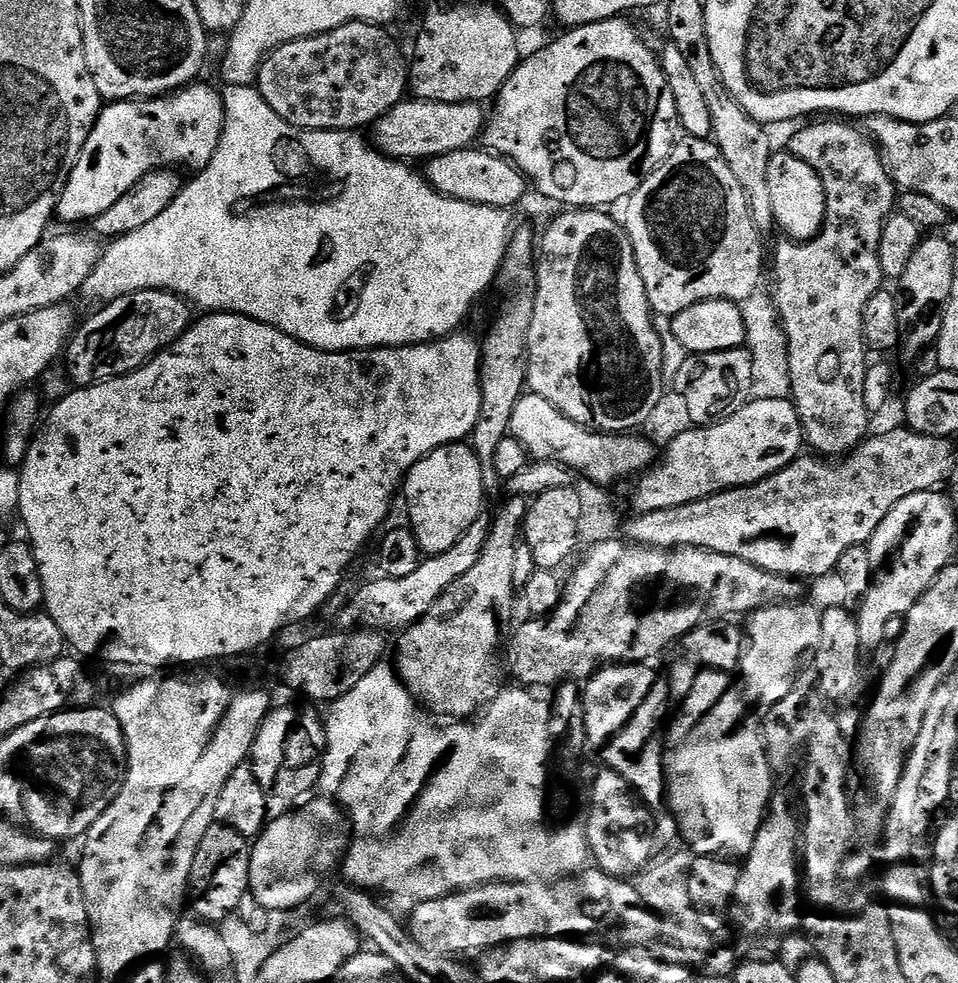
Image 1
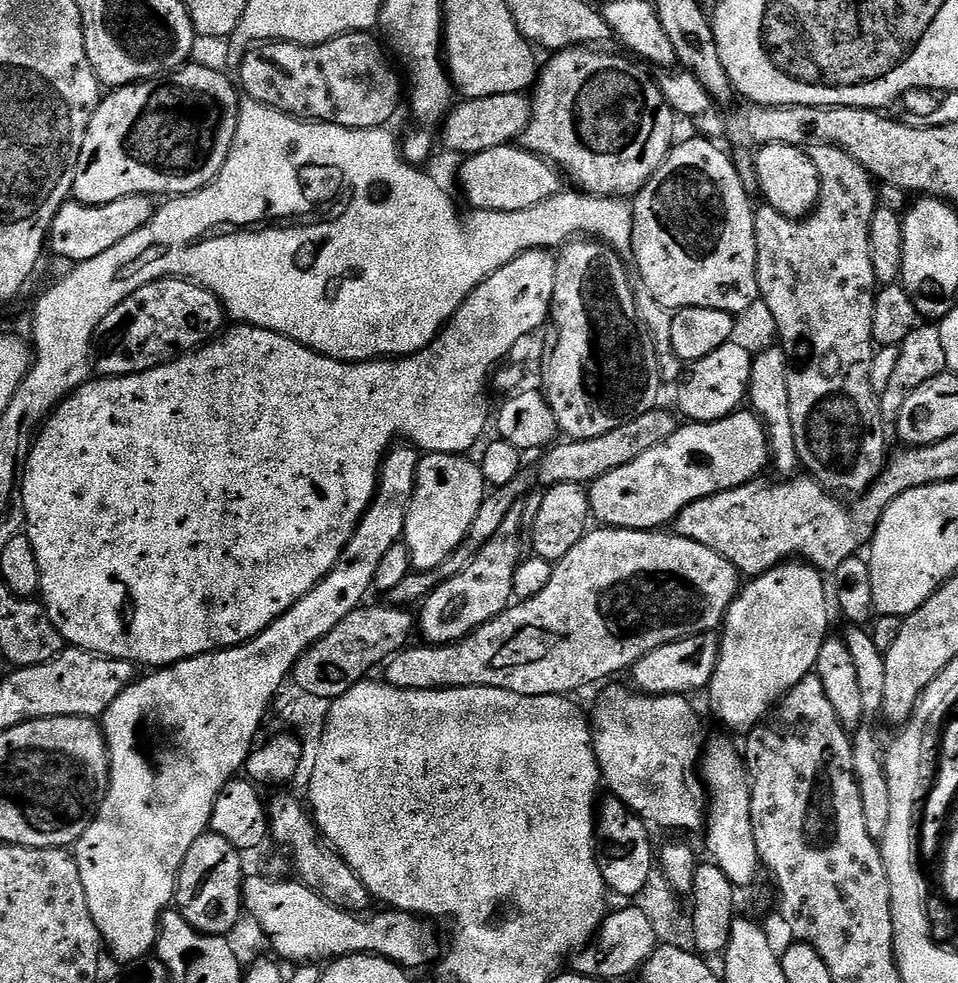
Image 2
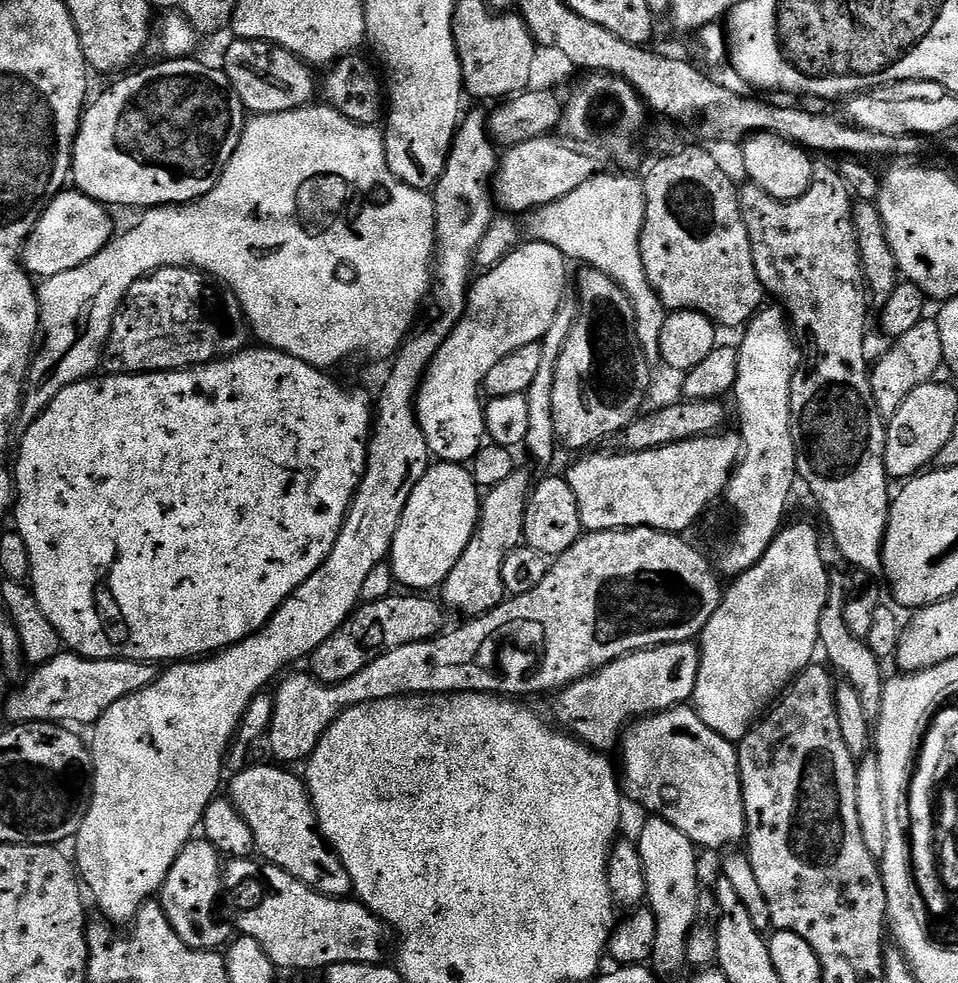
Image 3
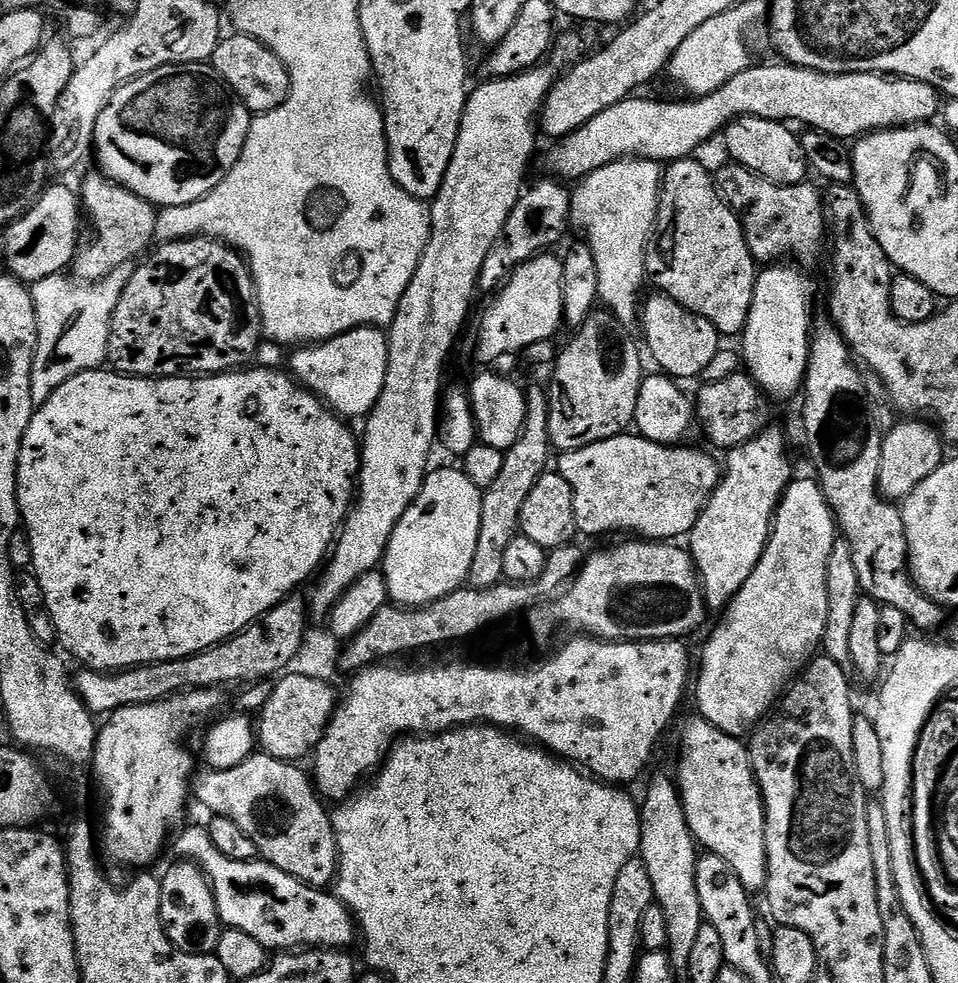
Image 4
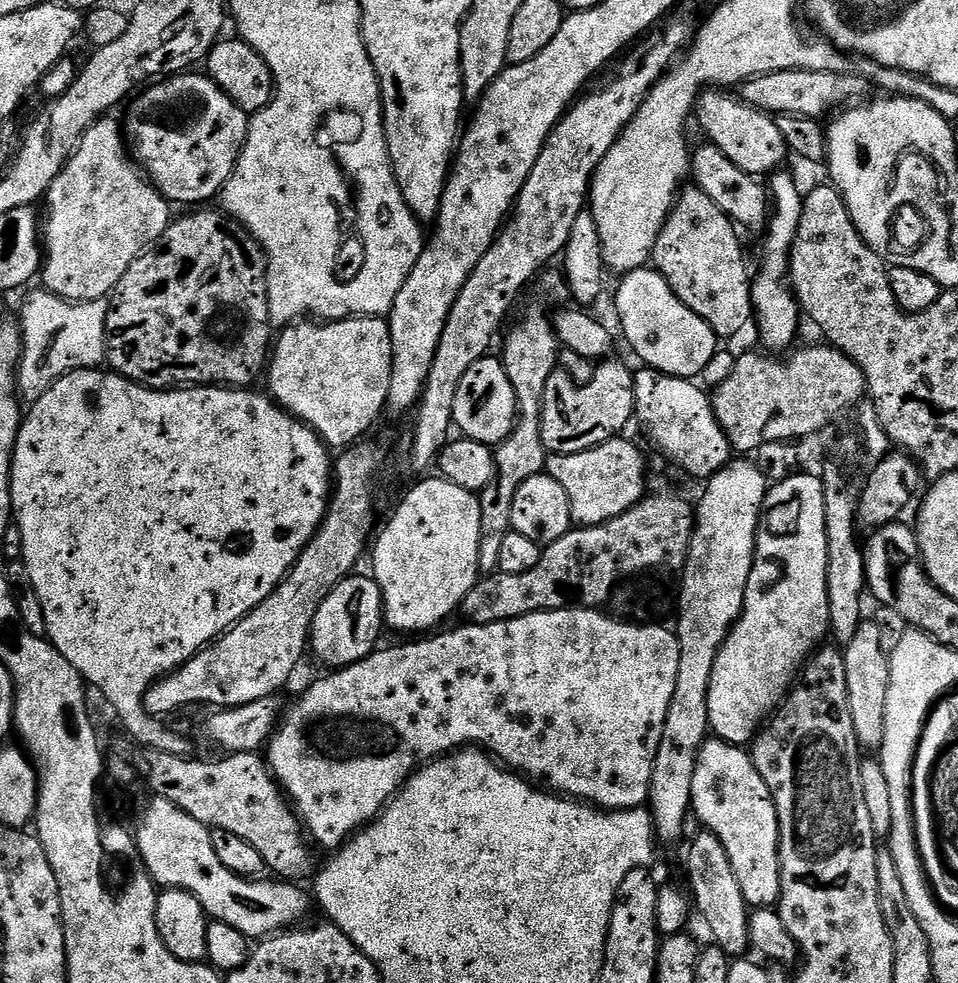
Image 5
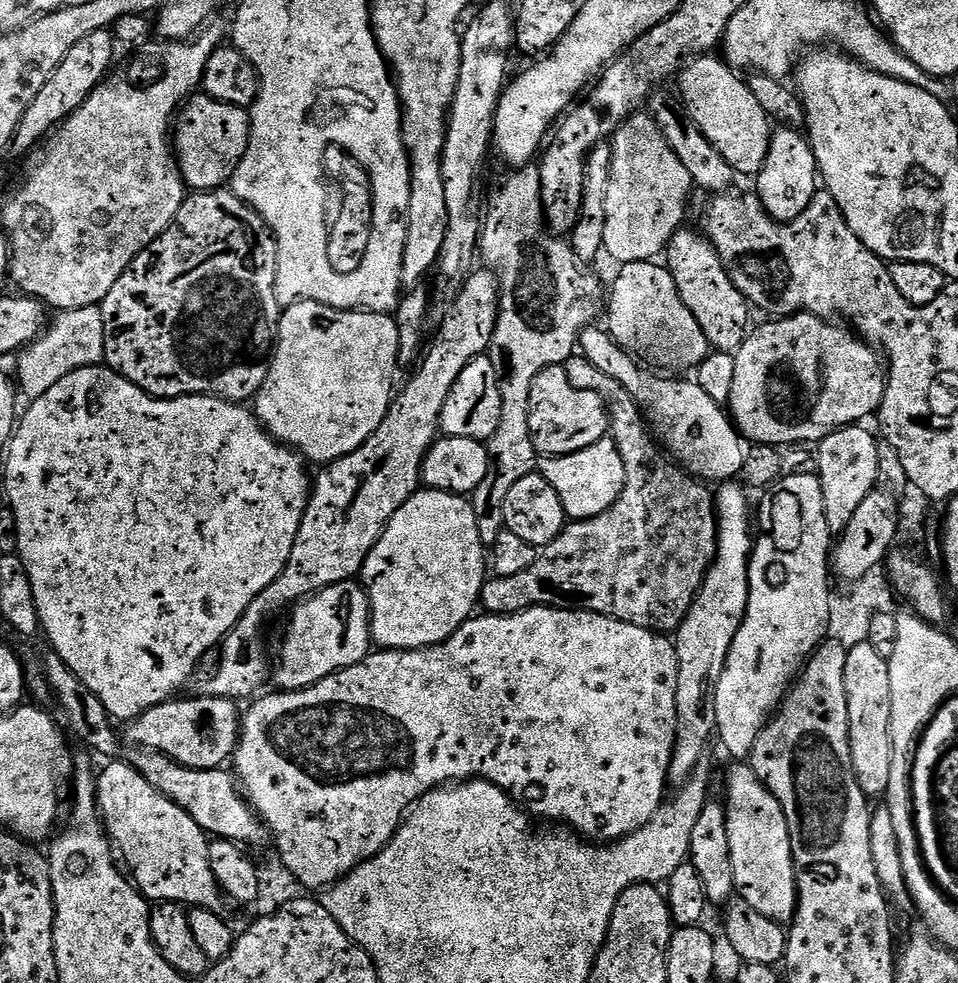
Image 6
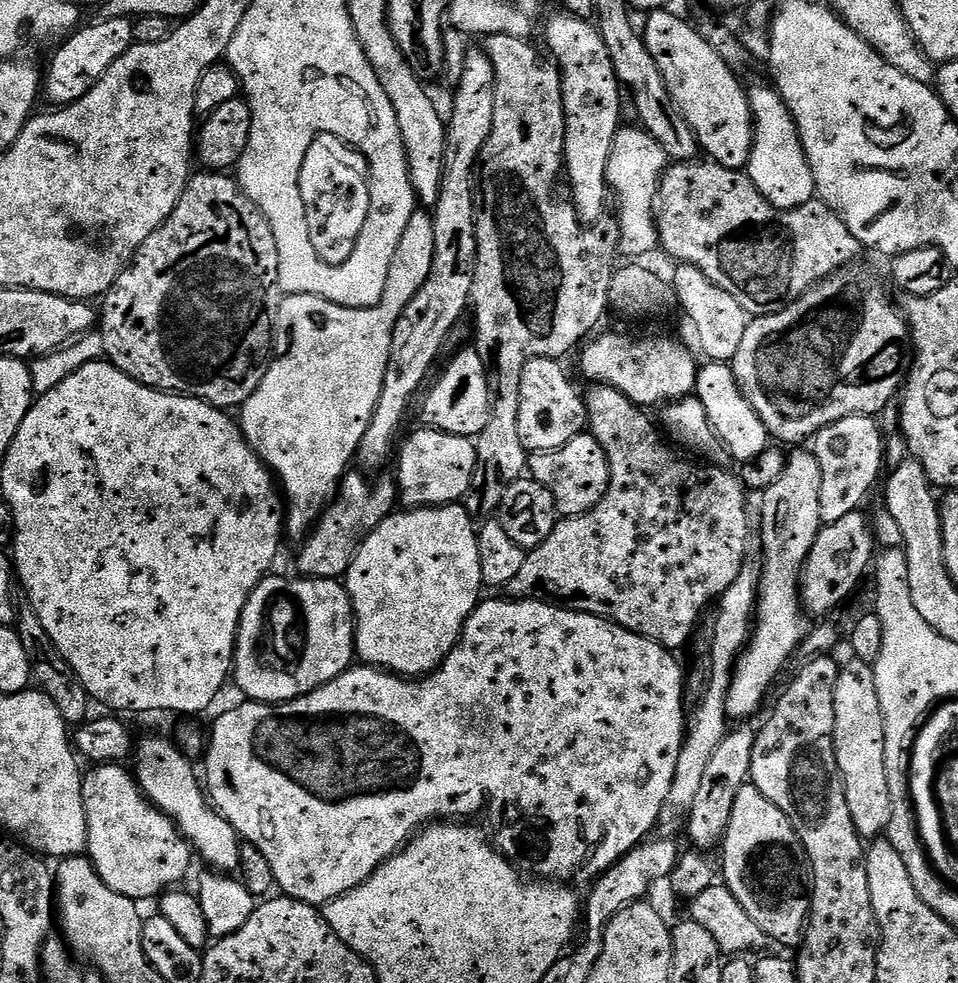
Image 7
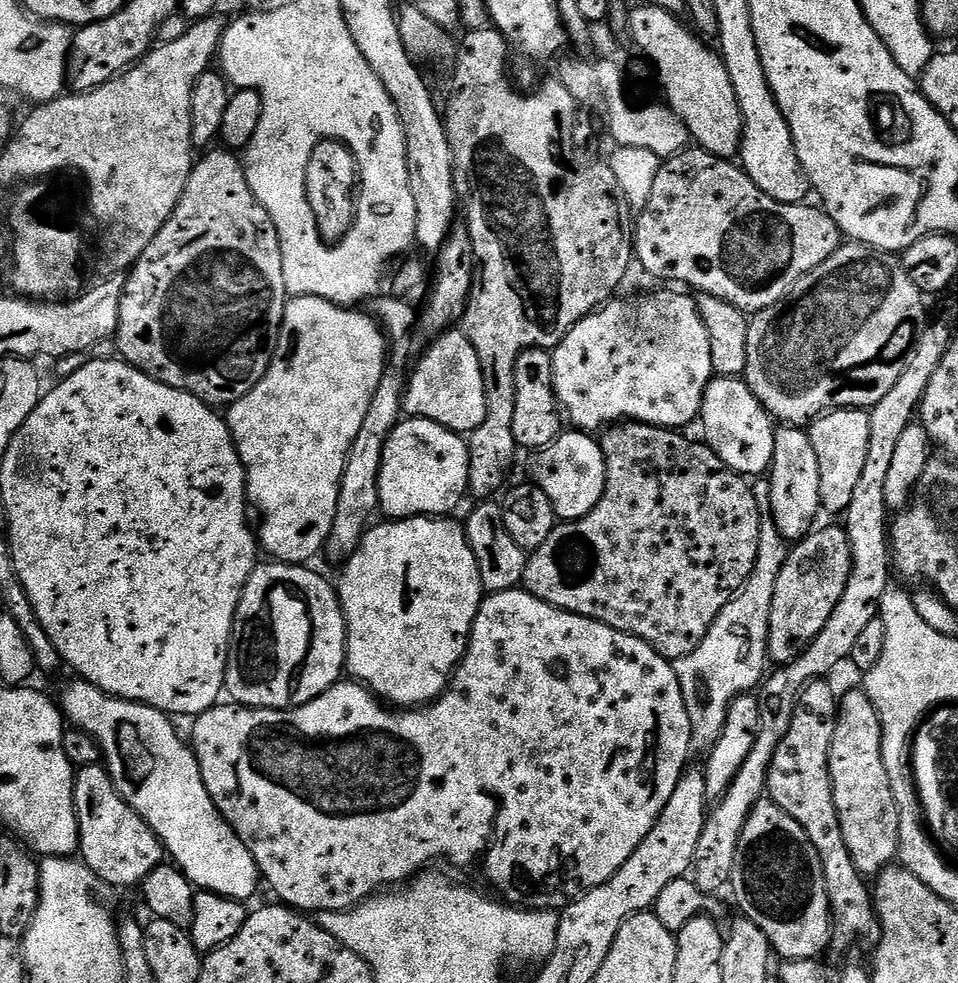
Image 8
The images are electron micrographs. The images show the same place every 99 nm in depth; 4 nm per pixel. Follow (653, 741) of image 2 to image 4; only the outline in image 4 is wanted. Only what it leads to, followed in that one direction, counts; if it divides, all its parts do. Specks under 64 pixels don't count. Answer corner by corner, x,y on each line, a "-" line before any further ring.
695,718
684,724
680,732
680,761
676,764
674,779
680,790
680,801
686,814
686,822
692,831
692,837
705,853
713,852
724,859
730,870
738,874
742,886
750,894
764,892
764,883
768,880
766,862
766,818
764,817
764,799
760,796
760,786
756,783
756,772
743,739
728,736
714,727
709,720

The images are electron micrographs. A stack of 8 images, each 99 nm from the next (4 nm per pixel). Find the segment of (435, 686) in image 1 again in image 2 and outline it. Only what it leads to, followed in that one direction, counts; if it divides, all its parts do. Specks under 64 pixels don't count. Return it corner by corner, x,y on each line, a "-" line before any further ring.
519,507
506,514
506,522
498,526
498,534
482,546
478,558
462,574
449,580
441,580
429,596
422,601
420,616
418,612
418,632
425,636
429,645
454,644
464,640
476,628
481,628
495,616
502,615
513,603
512,587
514,570
522,559
519,544
519,528
522,526
522,514

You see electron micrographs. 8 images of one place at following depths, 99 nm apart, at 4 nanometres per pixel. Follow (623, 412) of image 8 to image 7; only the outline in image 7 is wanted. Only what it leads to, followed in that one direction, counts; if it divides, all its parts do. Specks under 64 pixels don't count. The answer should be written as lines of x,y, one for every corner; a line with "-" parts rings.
616,332
599,336
589,339
579,353
580,372
588,382
614,386
641,406
664,406
695,393
698,363
682,341
668,336
619,336

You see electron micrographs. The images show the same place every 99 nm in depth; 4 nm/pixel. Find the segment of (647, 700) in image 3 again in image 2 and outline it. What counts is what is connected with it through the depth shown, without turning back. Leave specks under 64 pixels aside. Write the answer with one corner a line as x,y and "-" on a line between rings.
715,631
703,632
697,636
687,636
684,640
675,640
666,646
658,646
650,654
646,654
630,669
631,683
639,691
650,696
675,696
677,694
693,694
707,689
712,681
714,670
720,657
720,638

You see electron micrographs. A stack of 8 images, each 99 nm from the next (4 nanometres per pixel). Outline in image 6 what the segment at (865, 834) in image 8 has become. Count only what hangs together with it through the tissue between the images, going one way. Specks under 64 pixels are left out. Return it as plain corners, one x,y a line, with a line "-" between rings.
865,642
848,649
846,658
846,706
848,741
854,774
869,798
883,797
890,786
892,765
892,695
888,661

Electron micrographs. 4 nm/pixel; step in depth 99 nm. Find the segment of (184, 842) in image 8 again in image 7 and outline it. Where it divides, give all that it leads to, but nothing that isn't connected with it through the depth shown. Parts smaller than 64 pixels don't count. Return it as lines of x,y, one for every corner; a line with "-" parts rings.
148,736
137,743
134,748
134,775
140,791
147,796
157,808
176,822
180,833
192,845
193,853
208,863
207,867
222,874
232,874
240,864
242,841
236,832
215,808
212,807
202,780
196,777
192,769
193,761
185,756
175,743
163,740
160,736

